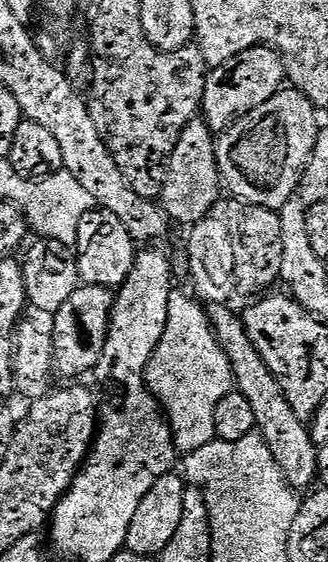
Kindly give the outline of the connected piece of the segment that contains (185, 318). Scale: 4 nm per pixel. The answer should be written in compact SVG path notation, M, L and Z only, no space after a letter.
M179 289L172 290L165 333L149 361L145 376L148 391L159 400L170 424L176 452L184 456L215 439L213 409L217 409L217 401L235 387L231 362L215 339L206 310L188 295Z

